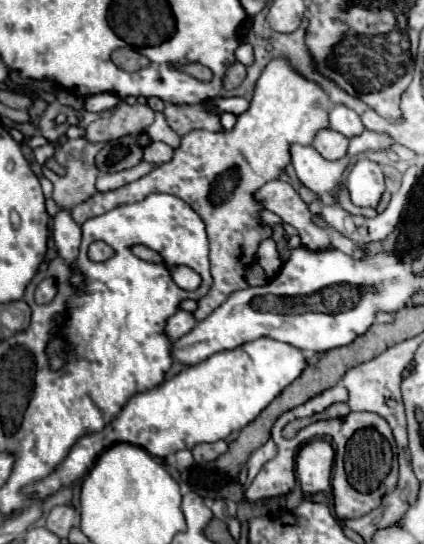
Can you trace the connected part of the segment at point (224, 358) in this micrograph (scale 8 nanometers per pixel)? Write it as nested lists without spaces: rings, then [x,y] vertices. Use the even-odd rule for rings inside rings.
[[[256,339],[232,351],[220,351],[202,363],[190,365],[154,389],[132,395],[120,413],[102,431],[82,435],[66,459],[44,479],[22,489],[32,501],[46,501],[60,489],[82,479],[96,457],[114,443],[132,443],[146,449],[154,457],[168,457],[180,449],[192,449],[200,443],[226,439],[232,431],[240,431],[306,367],[300,349],[274,339]]]

